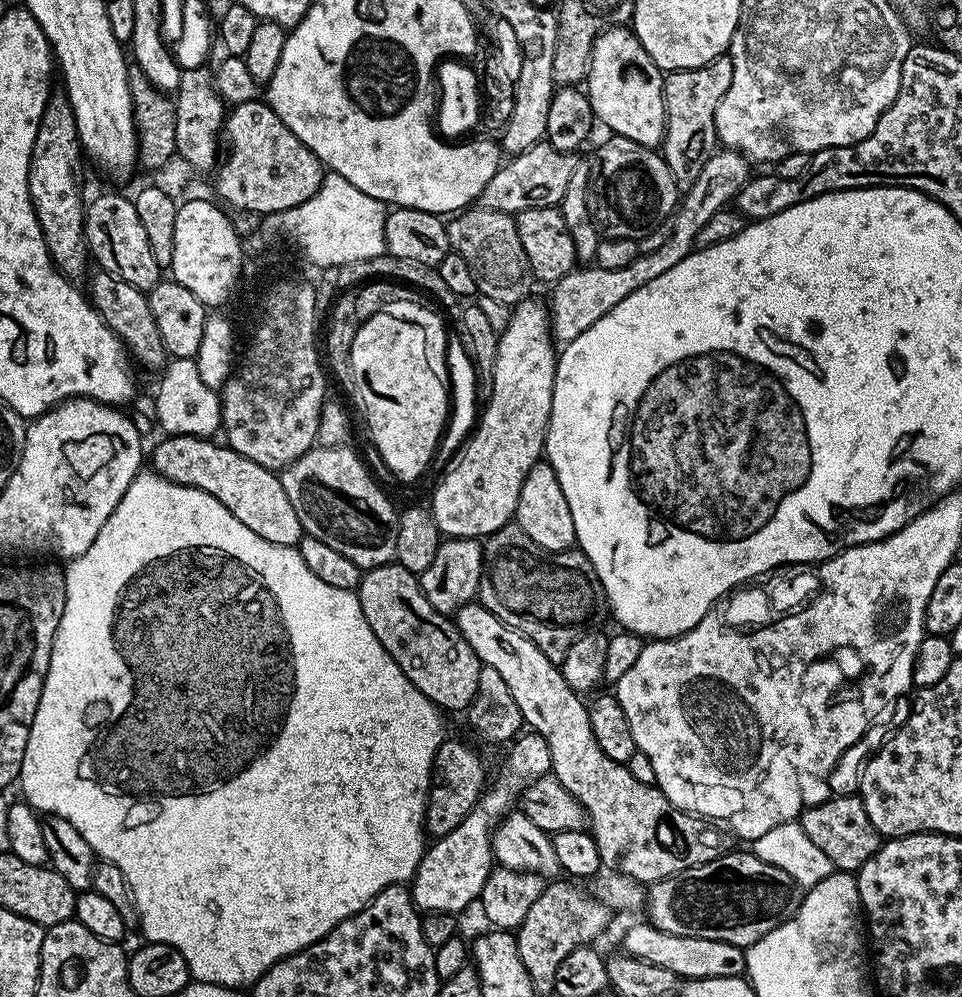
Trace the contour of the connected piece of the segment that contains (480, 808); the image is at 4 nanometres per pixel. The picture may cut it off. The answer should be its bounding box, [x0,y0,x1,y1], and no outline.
[410,730,552,914]

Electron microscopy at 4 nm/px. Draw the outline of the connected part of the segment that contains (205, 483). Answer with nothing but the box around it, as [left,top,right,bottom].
[150,435,306,548]

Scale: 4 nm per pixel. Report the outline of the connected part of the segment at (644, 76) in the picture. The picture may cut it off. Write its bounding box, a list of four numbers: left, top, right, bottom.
[586,26,665,148]

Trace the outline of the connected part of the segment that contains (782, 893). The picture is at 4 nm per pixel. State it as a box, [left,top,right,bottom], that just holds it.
[646,850,801,950]

